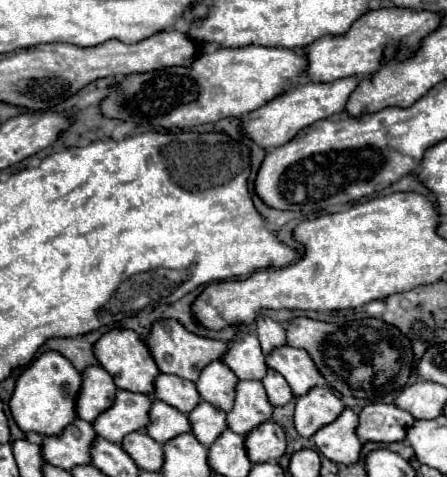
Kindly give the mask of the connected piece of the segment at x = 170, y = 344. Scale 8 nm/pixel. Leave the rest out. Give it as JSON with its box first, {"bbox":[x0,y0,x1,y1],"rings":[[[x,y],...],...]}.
{"bbox":[141,319,227,381],"rings":[[[161,319],[155,321],[151,325],[151,331],[141,337],[141,341],[149,347],[149,353],[153,357],[153,361],[157,363],[161,373],[169,373],[169,375],[177,375],[189,381],[197,381],[201,369],[211,363],[221,359],[221,355],[227,351],[227,343],[217,341],[217,339],[209,339],[209,337],[201,337],[195,335],[191,331],[187,331],[179,321],[175,319]]]}

